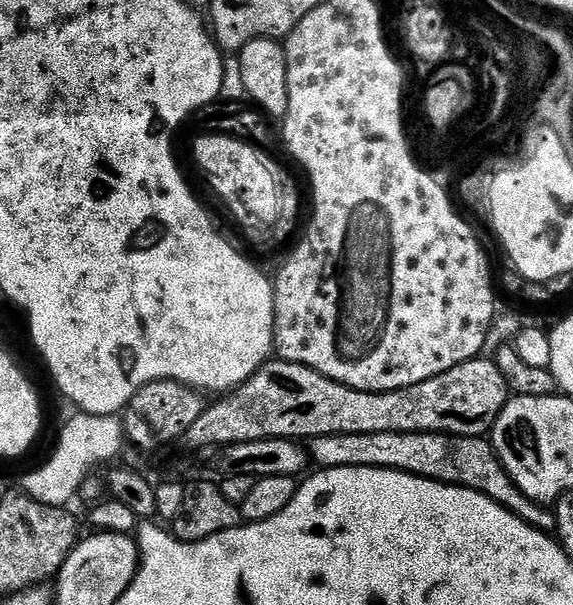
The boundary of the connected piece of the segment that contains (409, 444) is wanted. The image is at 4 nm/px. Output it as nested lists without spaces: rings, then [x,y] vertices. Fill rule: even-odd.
[[[359,433],[358,435],[321,435],[307,443],[307,454],[318,468],[326,467],[386,467],[392,471],[406,471],[440,483],[470,487],[482,491],[499,505],[513,511],[527,525],[546,533],[557,530],[557,516],[552,510],[526,499],[505,472],[497,452],[488,438],[475,435],[437,435],[435,433]]]

